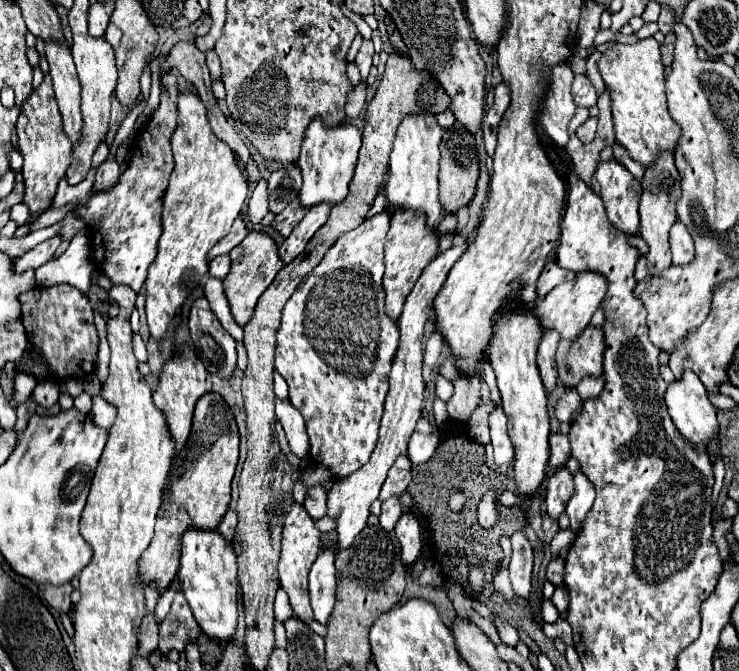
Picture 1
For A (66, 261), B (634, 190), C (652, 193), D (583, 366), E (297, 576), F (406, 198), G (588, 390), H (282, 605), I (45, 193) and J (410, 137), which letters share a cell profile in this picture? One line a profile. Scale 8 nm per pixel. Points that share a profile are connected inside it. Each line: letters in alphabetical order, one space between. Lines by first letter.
A
B
C
D
E
F J
G
H
I

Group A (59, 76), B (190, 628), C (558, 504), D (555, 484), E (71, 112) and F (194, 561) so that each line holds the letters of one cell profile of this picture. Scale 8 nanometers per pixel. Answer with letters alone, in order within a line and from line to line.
A E
B
C D
F

